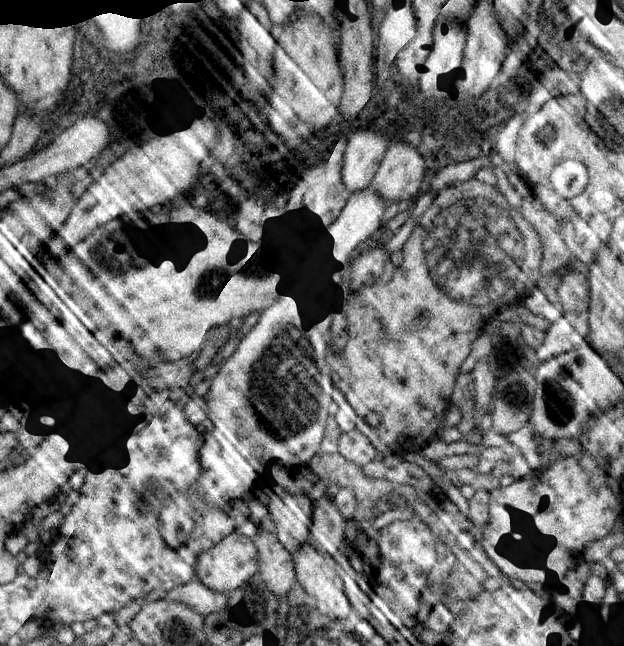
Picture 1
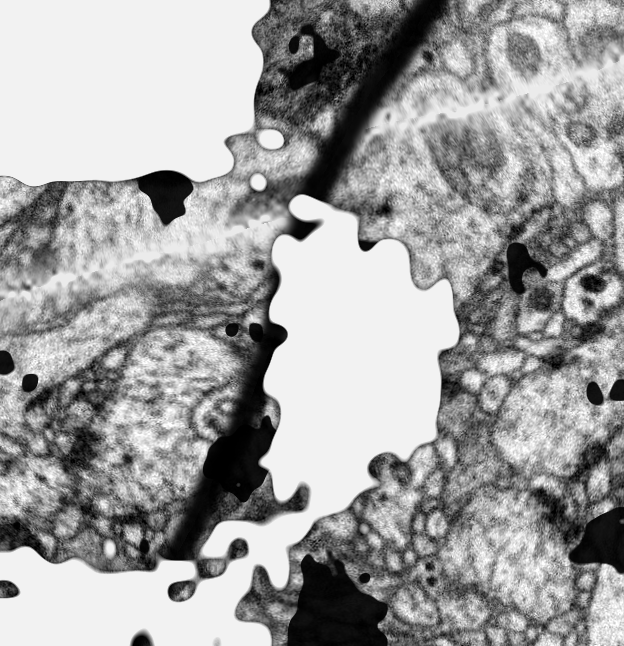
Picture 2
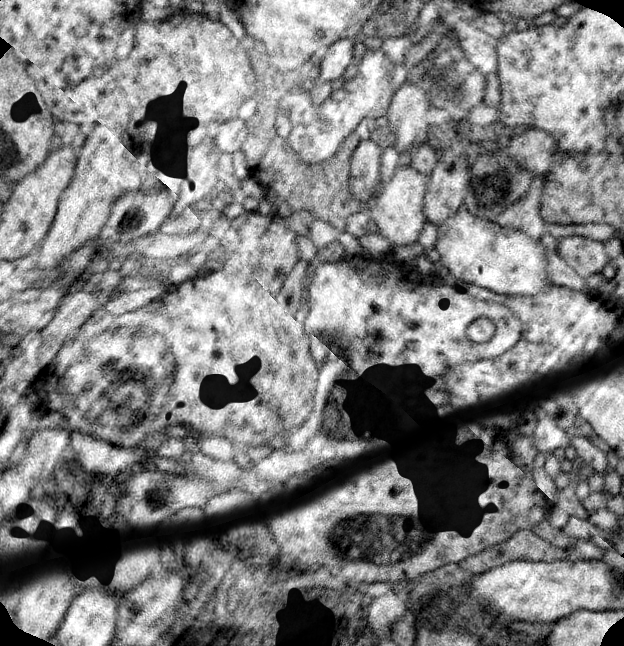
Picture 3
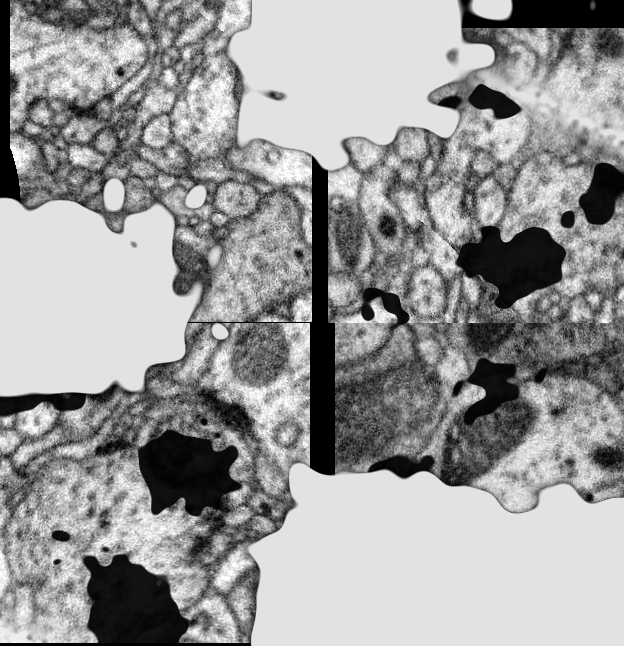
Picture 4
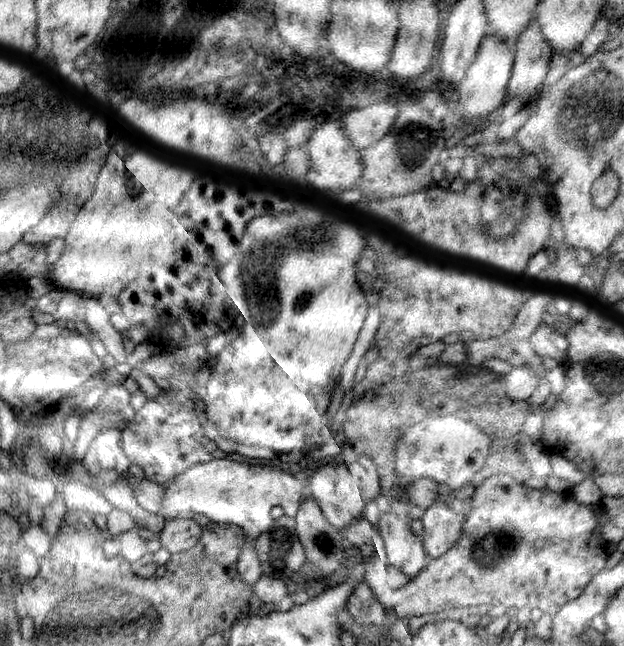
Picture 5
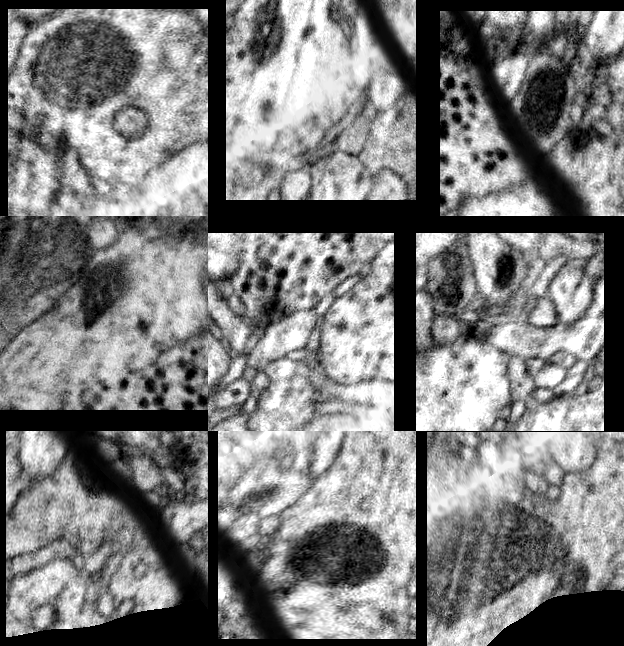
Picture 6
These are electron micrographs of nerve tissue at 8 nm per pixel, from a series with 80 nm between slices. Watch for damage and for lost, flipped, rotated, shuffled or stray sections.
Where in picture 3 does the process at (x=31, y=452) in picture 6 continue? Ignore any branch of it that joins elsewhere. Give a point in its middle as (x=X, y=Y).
(x=334, y=60)

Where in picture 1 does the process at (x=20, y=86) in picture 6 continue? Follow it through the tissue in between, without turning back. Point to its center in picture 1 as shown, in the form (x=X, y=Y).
(x=559, y=133)

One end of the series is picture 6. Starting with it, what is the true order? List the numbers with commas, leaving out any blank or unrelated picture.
6, 5, 4, 3, 2, 1

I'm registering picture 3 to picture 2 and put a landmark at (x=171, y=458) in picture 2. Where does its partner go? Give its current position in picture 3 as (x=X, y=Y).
(x=552, y=317)

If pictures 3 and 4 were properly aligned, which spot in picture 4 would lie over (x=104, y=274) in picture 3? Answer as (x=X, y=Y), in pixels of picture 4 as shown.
(x=279, y=510)

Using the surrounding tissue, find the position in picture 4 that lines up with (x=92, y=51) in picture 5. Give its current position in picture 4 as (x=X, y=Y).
(x=450, y=323)

